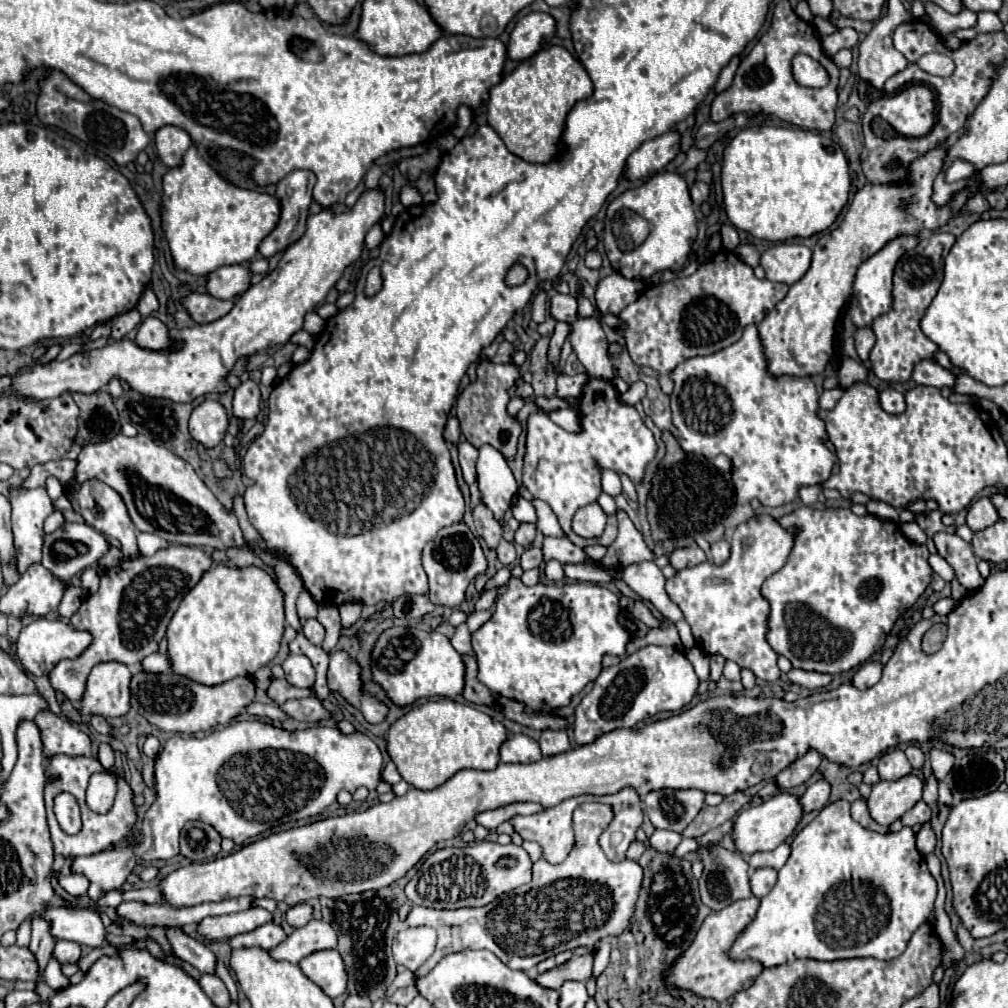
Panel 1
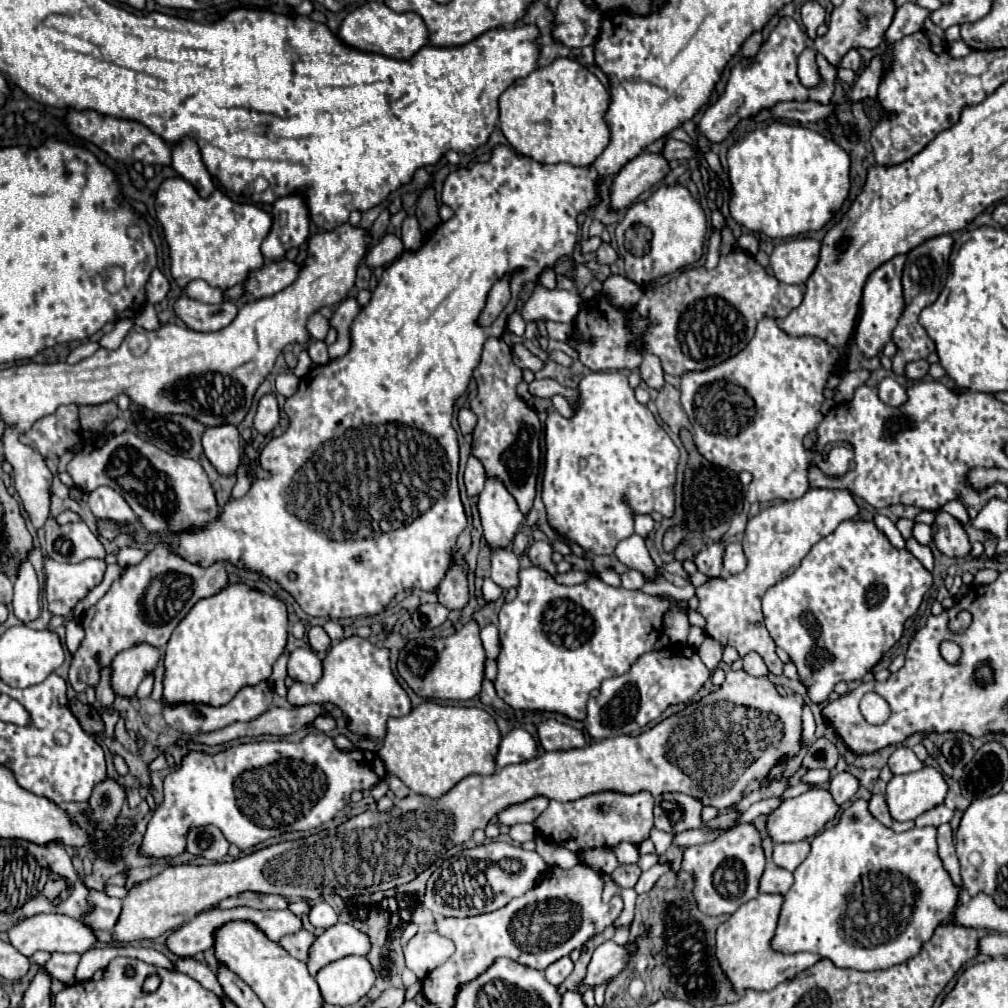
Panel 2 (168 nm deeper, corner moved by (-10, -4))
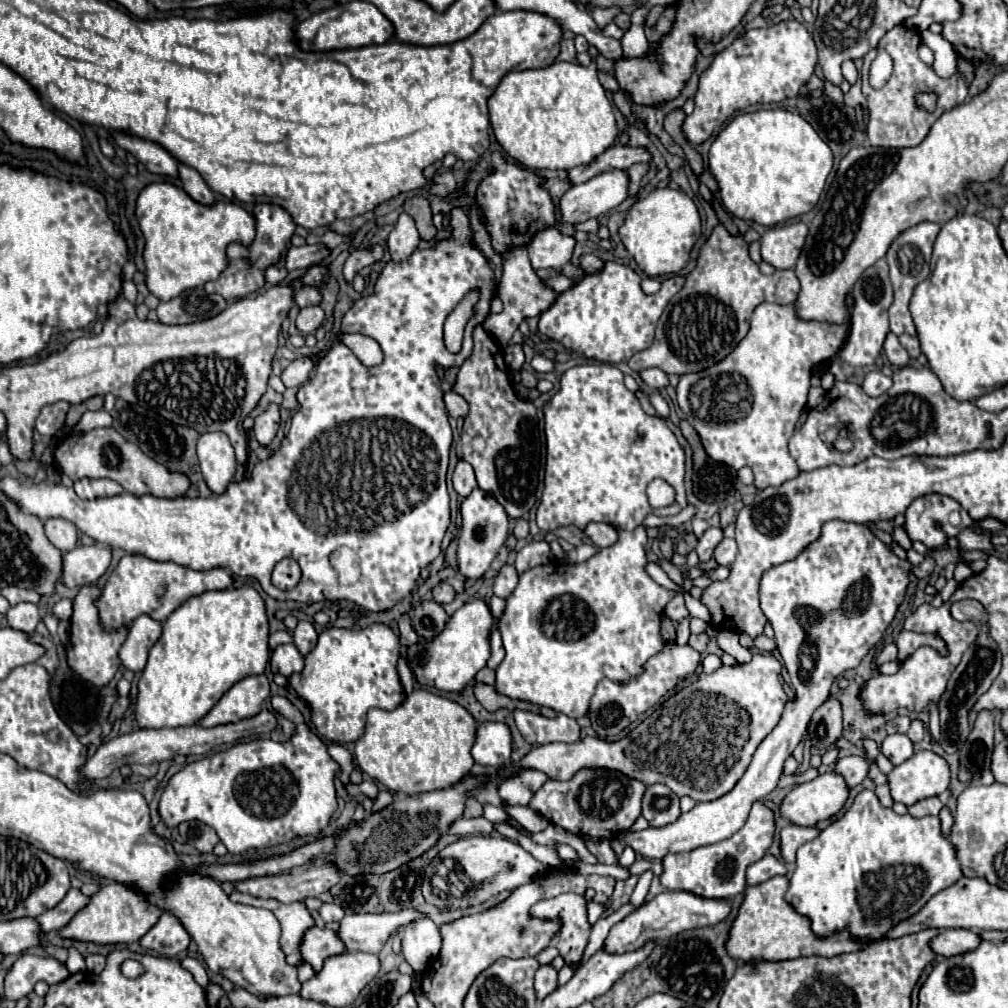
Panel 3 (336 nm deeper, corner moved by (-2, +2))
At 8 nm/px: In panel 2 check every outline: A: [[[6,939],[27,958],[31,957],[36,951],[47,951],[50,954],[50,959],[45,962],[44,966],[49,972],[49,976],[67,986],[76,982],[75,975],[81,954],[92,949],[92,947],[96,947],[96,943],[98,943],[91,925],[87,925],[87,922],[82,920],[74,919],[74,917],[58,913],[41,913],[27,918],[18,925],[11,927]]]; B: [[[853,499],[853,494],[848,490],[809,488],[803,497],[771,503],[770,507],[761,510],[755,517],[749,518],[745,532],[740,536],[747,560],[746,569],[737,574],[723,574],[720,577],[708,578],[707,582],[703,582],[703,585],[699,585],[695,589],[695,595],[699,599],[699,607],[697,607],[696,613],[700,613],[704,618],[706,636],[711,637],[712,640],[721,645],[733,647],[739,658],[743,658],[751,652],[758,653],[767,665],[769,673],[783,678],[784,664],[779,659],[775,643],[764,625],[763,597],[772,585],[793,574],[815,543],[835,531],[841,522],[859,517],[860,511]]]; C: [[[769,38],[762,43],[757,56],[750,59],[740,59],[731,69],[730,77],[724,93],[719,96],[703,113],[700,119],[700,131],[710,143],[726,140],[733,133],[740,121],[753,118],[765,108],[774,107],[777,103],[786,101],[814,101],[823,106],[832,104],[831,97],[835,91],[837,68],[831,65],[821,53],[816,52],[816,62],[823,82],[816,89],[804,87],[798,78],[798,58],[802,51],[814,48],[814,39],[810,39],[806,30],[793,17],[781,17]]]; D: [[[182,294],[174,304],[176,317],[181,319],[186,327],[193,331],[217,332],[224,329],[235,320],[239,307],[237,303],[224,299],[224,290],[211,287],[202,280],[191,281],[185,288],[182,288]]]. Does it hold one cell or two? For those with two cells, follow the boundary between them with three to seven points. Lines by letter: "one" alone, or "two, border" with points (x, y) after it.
A: two, border (49, 953), (53, 951), (74, 951), (80, 954)
B: one
C: one
D: two, border (183, 295), (208, 303), (215, 303), (224, 299)

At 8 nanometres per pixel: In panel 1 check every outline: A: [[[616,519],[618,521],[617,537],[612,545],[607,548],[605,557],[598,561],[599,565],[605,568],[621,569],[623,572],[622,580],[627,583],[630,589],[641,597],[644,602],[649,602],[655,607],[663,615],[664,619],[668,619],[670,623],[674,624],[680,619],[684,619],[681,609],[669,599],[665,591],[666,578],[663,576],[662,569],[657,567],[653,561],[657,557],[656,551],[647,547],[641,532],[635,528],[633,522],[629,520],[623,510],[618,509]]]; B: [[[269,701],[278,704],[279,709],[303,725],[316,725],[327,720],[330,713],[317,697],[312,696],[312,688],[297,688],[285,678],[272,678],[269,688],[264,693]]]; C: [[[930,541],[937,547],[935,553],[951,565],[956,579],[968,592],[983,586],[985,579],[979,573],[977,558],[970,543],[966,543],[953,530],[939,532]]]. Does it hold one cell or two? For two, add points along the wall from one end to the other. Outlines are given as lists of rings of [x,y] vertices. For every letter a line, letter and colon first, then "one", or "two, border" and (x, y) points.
A: two, border (652, 560), (633, 562), (621, 569)
B: two, border (311, 696), (293, 698), (278, 705)
C: one

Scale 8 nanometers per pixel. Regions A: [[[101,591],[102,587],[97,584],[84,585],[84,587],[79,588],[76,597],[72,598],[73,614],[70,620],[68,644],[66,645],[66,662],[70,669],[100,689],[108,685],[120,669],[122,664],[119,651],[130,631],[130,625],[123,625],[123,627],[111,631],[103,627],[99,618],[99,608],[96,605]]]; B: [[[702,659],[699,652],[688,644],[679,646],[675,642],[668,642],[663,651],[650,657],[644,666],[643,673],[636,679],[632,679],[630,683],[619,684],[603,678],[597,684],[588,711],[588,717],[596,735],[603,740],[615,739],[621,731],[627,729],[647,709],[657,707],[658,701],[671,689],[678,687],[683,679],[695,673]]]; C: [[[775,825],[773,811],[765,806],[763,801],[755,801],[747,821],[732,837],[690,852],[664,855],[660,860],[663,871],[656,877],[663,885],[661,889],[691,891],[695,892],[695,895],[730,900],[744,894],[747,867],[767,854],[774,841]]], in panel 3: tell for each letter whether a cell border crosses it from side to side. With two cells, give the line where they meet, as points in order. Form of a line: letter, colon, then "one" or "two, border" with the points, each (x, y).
A: one
B: one
C: one

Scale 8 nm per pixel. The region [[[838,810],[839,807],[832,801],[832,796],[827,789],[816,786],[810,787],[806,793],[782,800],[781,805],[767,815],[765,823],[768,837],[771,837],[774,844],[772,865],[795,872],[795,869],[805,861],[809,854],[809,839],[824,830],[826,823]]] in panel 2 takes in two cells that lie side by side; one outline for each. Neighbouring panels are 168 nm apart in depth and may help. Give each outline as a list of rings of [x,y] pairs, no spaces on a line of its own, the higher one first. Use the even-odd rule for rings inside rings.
[[[810,787],[806,793],[796,797],[782,800],[781,805],[767,815],[765,829],[773,844],[795,843],[796,841],[809,840],[821,830],[826,823],[838,812],[839,807],[832,801],[832,796],[827,789]]]
[[[809,840],[774,844],[774,849],[772,849],[772,865],[795,872],[795,869],[805,861],[809,850]]]

